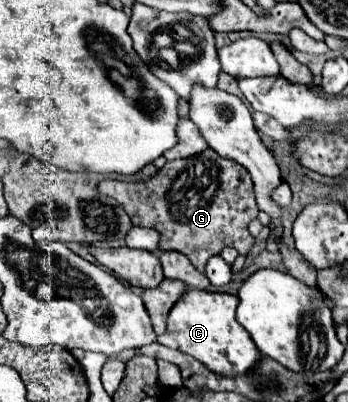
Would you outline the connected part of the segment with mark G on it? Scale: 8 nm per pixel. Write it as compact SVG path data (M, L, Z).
M206 149L198 155L186 157L186 159L174 159L168 161L154 177L148 181L114 181L106 179L98 183L98 191L102 195L116 199L124 211L130 215L132 223L138 227L152 227L160 231L160 249L174 249L184 253L192 265L196 265L198 271L204 271L206 261L212 255L218 255L224 247L234 247L238 253L248 255L250 247L255 243L255 237L250 235L248 225L252 219L256 219L256 201L254 201L254 185L250 179L250 173L230 159L222 159L216 151Z

